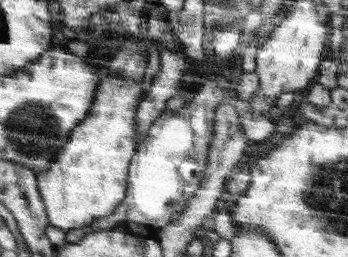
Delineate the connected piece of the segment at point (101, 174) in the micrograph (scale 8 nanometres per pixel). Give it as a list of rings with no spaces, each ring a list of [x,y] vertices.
[[[116,75],[108,76],[103,81],[94,98],[94,109],[90,116],[74,130],[65,149],[58,153],[60,156],[56,156],[51,168],[44,173],[38,173],[38,183],[41,187],[42,199],[49,211],[51,225],[65,232],[90,226],[100,218],[114,215],[118,207],[125,202],[129,195],[131,165],[141,138],[137,133],[136,116],[137,107],[142,99],[142,84],[132,85],[124,79],[118,79]]]

